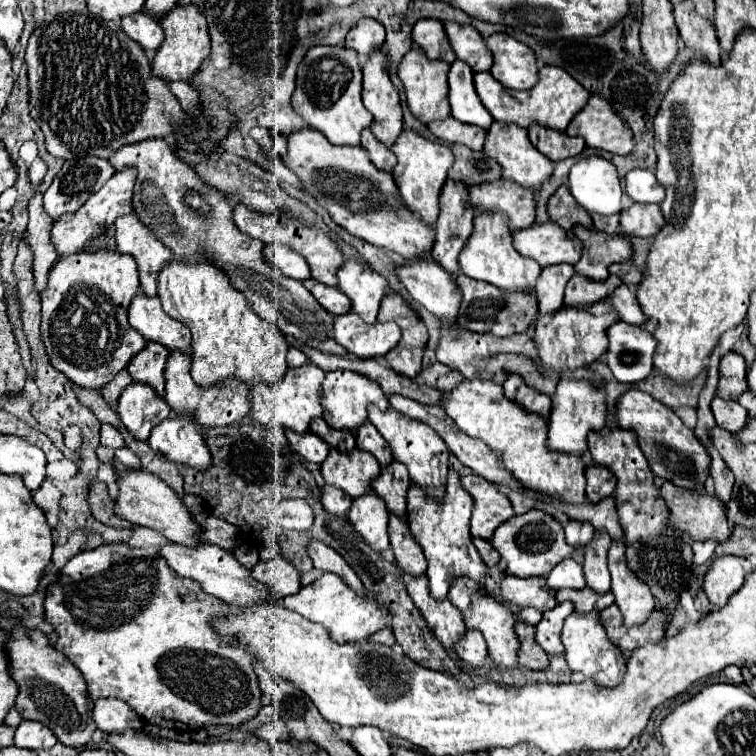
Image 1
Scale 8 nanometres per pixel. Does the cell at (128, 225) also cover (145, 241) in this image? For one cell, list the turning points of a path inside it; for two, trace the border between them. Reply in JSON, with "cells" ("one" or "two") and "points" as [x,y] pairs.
{"cells":"one","points":[[136,230]]}

